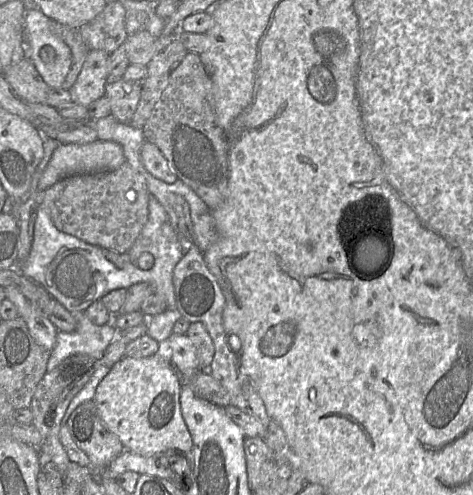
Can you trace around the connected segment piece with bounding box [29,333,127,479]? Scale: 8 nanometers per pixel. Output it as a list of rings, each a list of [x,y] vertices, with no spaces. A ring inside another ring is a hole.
[[[118,333],[117,337],[105,349],[100,359],[94,359],[91,356],[86,354],[75,354],[65,359],[53,371],[46,372],[44,374],[43,378],[40,380],[40,382],[36,387],[35,393],[32,397],[32,401],[29,407],[33,414],[32,424],[36,427],[36,429],[39,431],[40,435],[42,436],[42,444],[38,448],[40,469],[41,467],[44,467],[45,463],[51,462],[62,474],[62,479],[63,479],[63,473],[66,467],[68,466],[68,464],[70,463],[70,460],[60,441],[60,427],[61,427],[62,418],[72,399],[87,384],[87,382],[90,380],[91,376],[93,375],[94,371],[100,367],[111,368],[115,363],[120,361],[125,356],[126,346],[127,344],[124,343],[121,338],[119,338],[119,333]]]

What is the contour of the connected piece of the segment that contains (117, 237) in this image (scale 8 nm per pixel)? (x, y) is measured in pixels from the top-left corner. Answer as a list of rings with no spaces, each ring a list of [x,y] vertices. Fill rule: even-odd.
[[[126,161],[112,171],[76,174],[56,182],[43,192],[42,204],[61,232],[123,254],[132,247],[147,223],[149,195],[144,176]]]

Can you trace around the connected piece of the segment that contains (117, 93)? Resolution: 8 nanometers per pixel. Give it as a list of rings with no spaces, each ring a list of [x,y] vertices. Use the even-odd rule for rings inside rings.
[[[119,79],[107,83],[105,96],[110,102],[111,115],[121,123],[129,123],[139,103],[142,86]]]

